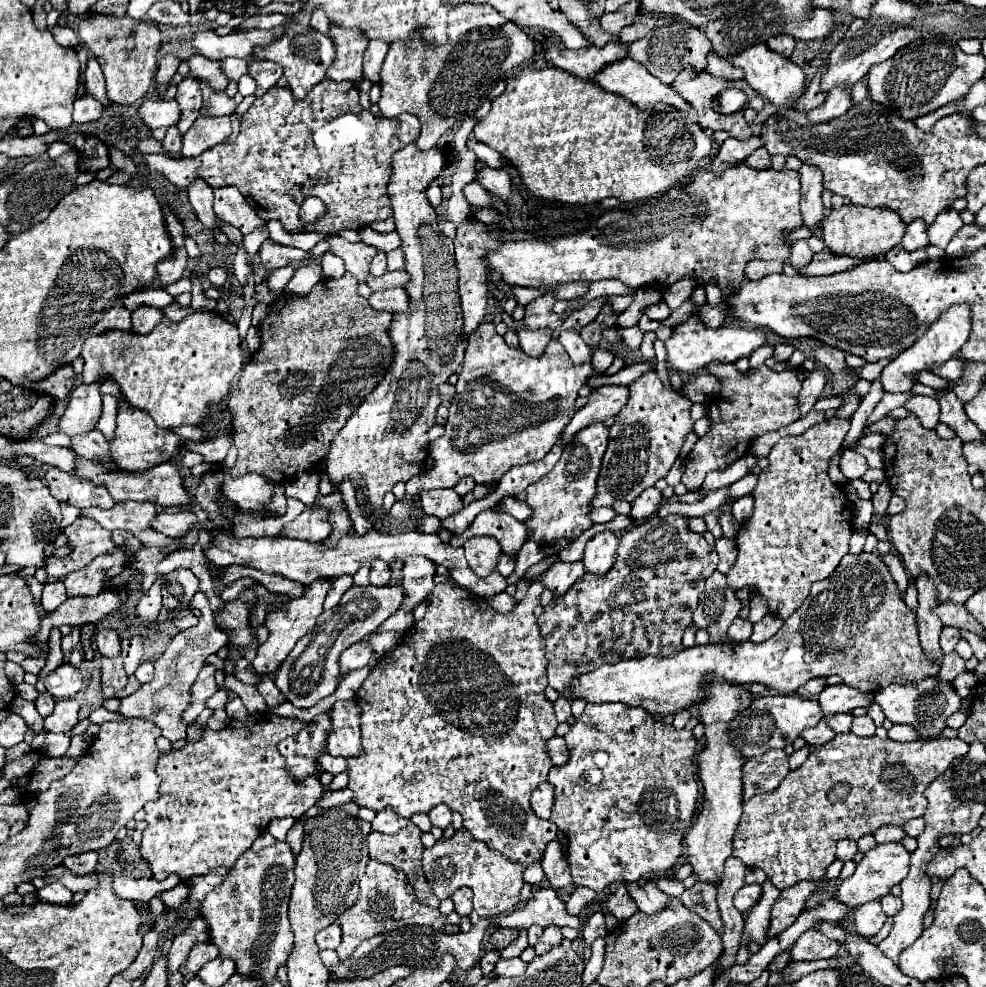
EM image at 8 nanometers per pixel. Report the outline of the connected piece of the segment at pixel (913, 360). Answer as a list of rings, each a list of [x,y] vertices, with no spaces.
[[[959,305],[959,307],[951,307],[949,311],[945,311],[941,315],[941,319],[937,319],[927,333],[917,339],[909,349],[905,349],[899,357],[895,357],[883,371],[881,371],[881,385],[887,393],[903,393],[903,391],[911,391],[913,385],[919,381],[919,371],[931,371],[937,365],[943,365],[945,361],[949,361],[951,357],[955,357],[959,353],[959,349],[965,345],[967,337],[969,337],[969,307],[967,305]]]

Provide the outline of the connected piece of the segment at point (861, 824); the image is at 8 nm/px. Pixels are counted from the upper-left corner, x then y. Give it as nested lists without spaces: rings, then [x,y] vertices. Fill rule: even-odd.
[[[847,733],[847,735],[835,735],[833,741],[825,743],[825,745],[819,745],[819,747],[813,747],[809,759],[795,771],[791,771],[785,781],[781,781],[781,785],[773,791],[773,793],[765,793],[761,797],[751,797],[749,801],[743,803],[743,817],[739,821],[739,827],[735,831],[735,837],[733,837],[733,857],[741,859],[747,867],[757,867],[757,869],[763,869],[767,873],[767,877],[771,879],[771,883],[777,887],[777,889],[787,889],[791,887],[793,883],[797,881],[817,881],[825,875],[827,867],[833,863],[836,859],[836,843],[839,839],[853,839],[857,841],[859,837],[863,835],[869,835],[869,833],[875,833],[881,825],[903,825],[907,823],[909,819],[913,817],[923,816],[927,800],[925,798],[925,789],[927,789],[927,783],[931,783],[935,777],[939,777],[949,765],[953,759],[961,757],[961,755],[967,755],[969,753],[969,743],[961,741],[961,739],[919,739],[919,741],[909,741],[909,743],[899,743],[899,741],[893,741],[893,739],[879,739],[879,737],[859,737],[855,733]]]

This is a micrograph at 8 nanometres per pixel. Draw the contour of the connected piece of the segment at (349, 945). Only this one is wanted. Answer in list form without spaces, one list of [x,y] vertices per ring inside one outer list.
[[[369,861],[365,875],[359,879],[359,889],[361,893],[359,893],[357,905],[349,907],[339,919],[339,925],[343,929],[343,943],[337,947],[337,955],[341,961],[347,961],[349,955],[355,951],[355,947],[361,945],[361,941],[377,933],[397,929],[401,925],[431,925],[433,929],[447,933],[447,935],[459,933],[459,925],[449,925],[447,917],[437,907],[425,907],[417,903],[409,881],[405,881],[405,873],[393,869],[391,865]]]

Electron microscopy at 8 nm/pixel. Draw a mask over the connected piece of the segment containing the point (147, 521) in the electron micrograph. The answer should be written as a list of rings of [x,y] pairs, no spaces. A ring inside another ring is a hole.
[[[125,501],[125,503],[117,503],[113,509],[103,511],[103,509],[81,509],[79,517],[89,517],[95,519],[103,529],[115,531],[115,529],[123,529],[133,533],[145,547],[167,547],[175,541],[175,537],[167,537],[161,535],[159,531],[155,531],[151,527],[151,521],[155,519],[155,505],[145,501],[145,503],[137,503],[137,501]]]

